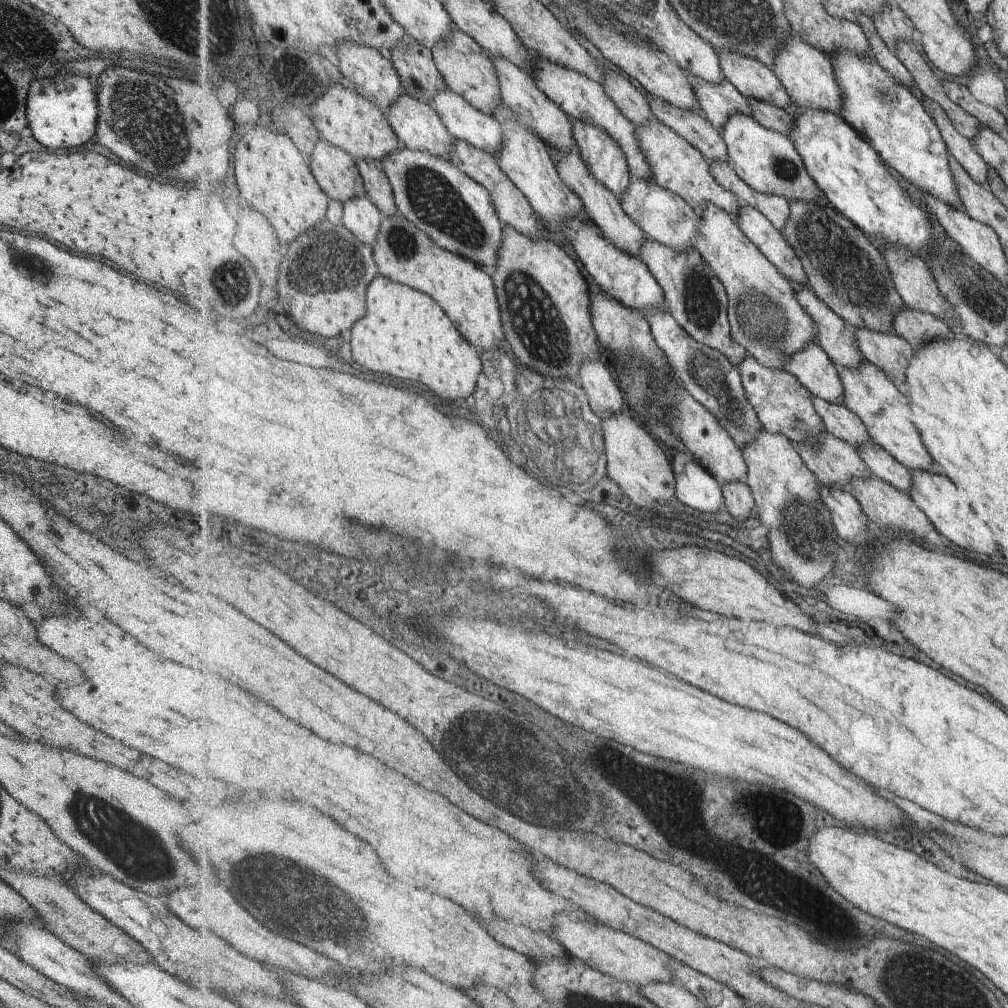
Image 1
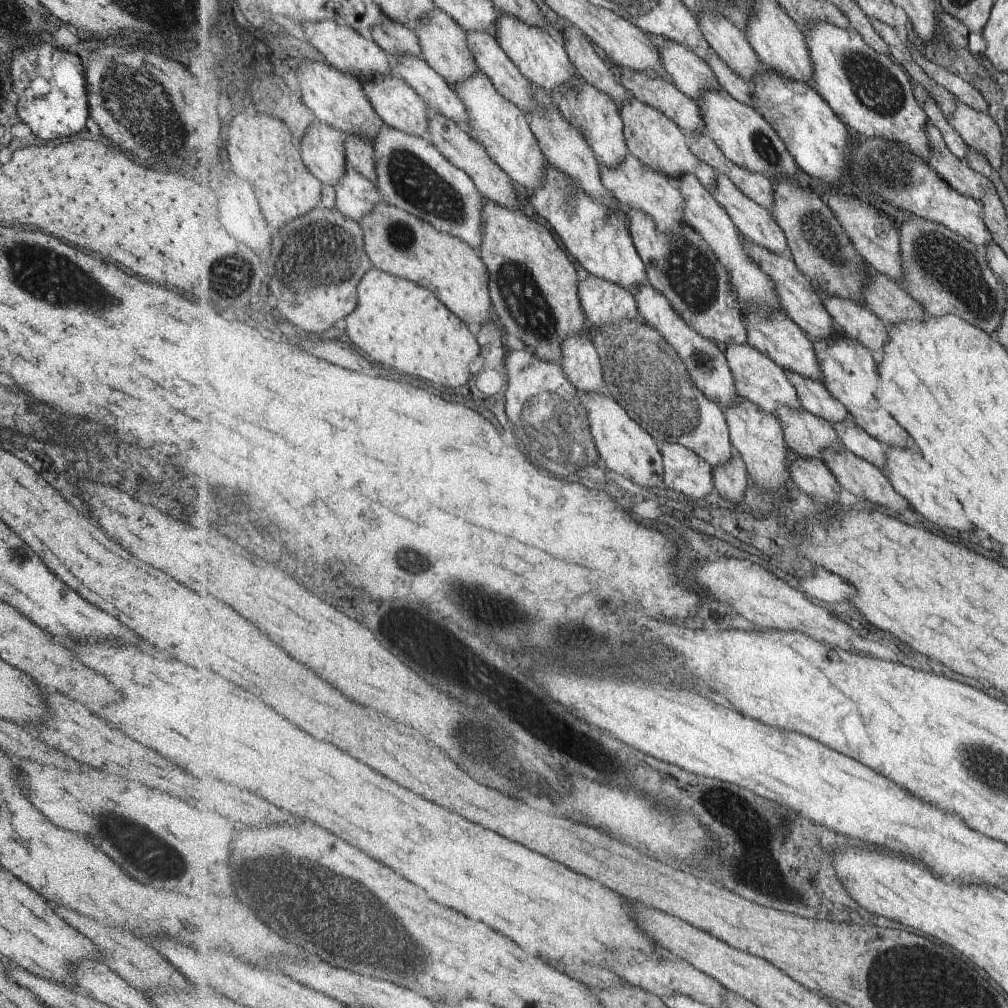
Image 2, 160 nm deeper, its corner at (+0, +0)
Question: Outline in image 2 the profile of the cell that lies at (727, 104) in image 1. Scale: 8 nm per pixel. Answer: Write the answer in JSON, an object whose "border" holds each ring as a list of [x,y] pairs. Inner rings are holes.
{"border":[[[650,35],[650,38],[658,48],[667,76],[689,98],[698,102],[705,89],[723,89],[708,62],[696,52],[659,35]]]}

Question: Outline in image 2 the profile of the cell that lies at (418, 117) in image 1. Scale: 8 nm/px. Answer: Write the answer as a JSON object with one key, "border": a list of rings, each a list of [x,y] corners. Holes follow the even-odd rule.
{"border":[[[393,73],[377,75],[372,81],[364,83],[364,91],[371,101],[375,112],[389,126],[411,134],[428,137],[428,108],[423,97],[411,88],[403,79]]]}

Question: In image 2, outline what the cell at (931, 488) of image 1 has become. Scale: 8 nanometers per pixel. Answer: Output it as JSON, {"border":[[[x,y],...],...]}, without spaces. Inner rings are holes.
{"border":[[[886,446],[886,463],[883,472],[888,476],[891,484],[910,502],[911,508],[923,518],[933,520],[935,524],[941,524],[945,528],[965,530],[971,532],[973,524],[965,516],[965,510],[957,496],[949,490],[953,488],[945,476],[931,468],[929,462],[921,453],[913,447]]]}

